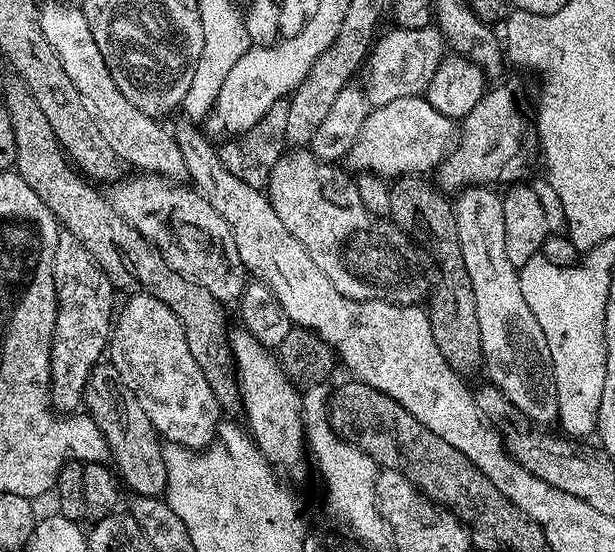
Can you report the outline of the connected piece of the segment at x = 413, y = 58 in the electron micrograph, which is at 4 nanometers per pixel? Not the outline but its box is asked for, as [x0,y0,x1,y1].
[362,27,445,106]

